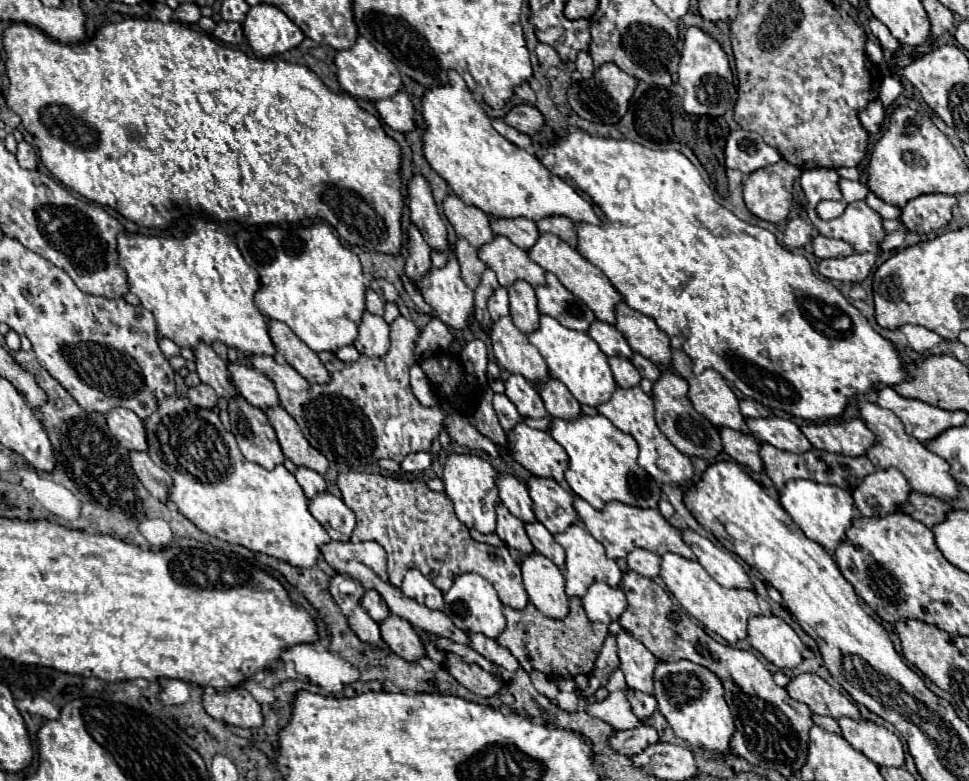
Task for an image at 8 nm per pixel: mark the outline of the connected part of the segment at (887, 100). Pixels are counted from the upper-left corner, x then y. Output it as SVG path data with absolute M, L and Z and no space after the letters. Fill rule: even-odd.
M887 76L881 84L881 90L879 90L879 100L885 104L885 106L891 106L903 92L903 84L897 76Z

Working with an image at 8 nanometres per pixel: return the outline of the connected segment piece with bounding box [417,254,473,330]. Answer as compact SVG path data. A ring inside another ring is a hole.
M453 254L449 256L443 268L431 266L427 274L417 280L417 288L423 294L425 302L435 310L437 318L441 318L441 322L449 324L449 328L455 328L455 330L461 330L467 326L467 316L473 312L473 290L467 288L467 284L459 278L459 262Z

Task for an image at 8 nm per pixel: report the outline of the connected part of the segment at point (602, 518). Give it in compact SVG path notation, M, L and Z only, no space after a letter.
M573 494L573 508L577 510L579 520L583 522L583 526L591 532L591 536L595 540L599 540L605 550L607 556L611 560L617 558L625 558L629 552L633 552L635 548L645 548L649 552L655 552L659 556L667 554L667 552L675 552L683 558L691 558L695 560L695 554L691 552L691 548L681 540L679 532L657 512L657 510L643 510L643 508L635 508L635 506L627 506L621 502L609 502L603 512L595 510L591 504L587 504L583 498Z

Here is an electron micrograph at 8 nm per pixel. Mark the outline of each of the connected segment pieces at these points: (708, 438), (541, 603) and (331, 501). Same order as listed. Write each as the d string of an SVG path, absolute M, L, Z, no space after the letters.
M663 372L659 376L659 380L653 382L651 398L653 398L653 404L655 404L655 420L657 420L657 426L671 440L671 444L679 452L683 452L687 456L699 456L699 458L713 460L717 454L723 452L719 432L715 430L715 426L705 416L701 416L691 406L689 398L687 398L687 388L689 388L687 382L681 376L677 376L675 372Z
M529 554L521 562L523 586L535 608L549 618L565 618L569 612L563 572L543 554Z
M319 492L309 500L309 512L327 530L331 540L347 542L355 530L355 514L345 502L329 492Z

